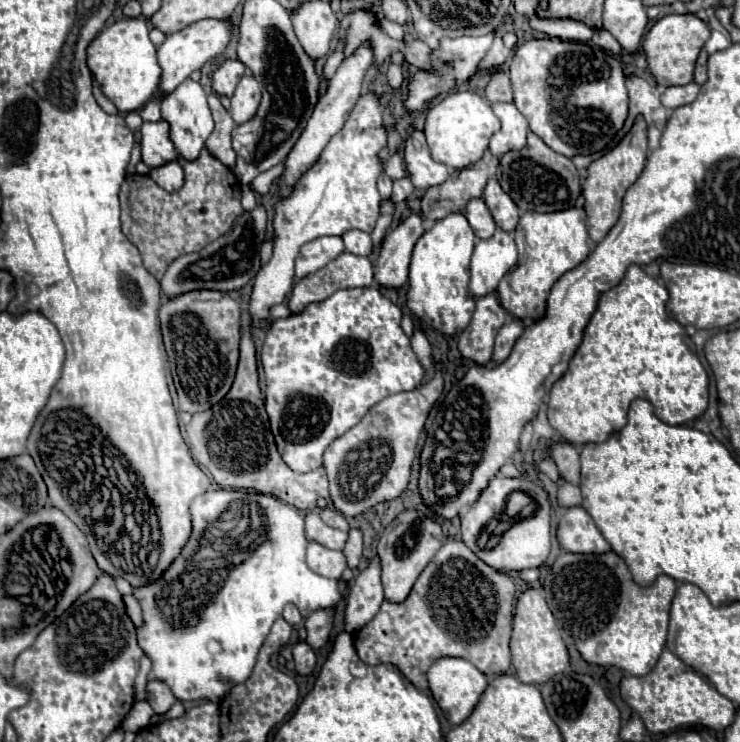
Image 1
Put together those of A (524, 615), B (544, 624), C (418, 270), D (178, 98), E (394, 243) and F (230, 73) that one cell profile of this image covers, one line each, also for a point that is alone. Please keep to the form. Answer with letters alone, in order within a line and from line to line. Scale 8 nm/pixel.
A B
C
D
E
F

